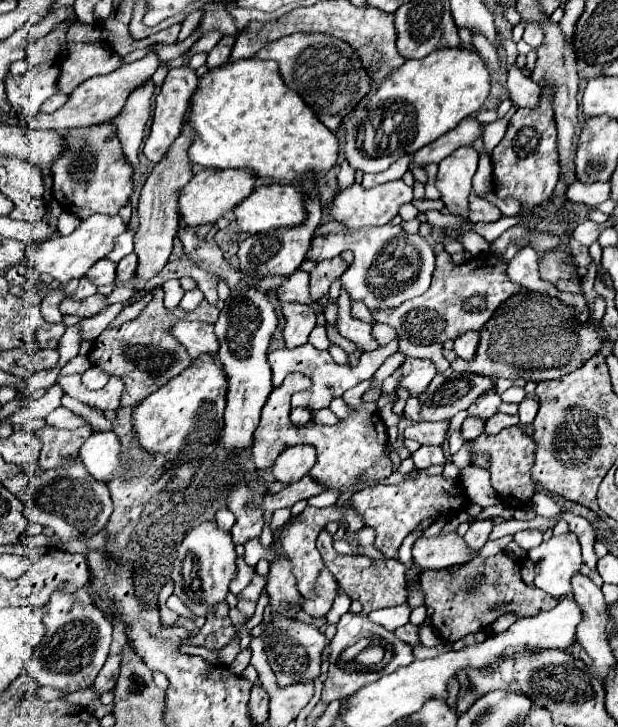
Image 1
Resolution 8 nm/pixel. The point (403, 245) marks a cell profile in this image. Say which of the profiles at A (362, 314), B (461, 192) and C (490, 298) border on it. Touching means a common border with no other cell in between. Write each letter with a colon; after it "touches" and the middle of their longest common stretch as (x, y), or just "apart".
A: touches (363, 304)
B: apart
C: touches (414, 296)

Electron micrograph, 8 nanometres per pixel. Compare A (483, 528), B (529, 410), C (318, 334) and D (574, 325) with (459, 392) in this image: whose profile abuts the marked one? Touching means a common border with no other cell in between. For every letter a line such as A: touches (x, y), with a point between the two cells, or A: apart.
A: apart
B: apart
C: apart
D: touches (472, 372)

